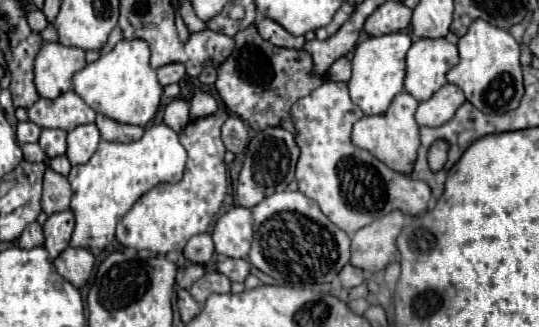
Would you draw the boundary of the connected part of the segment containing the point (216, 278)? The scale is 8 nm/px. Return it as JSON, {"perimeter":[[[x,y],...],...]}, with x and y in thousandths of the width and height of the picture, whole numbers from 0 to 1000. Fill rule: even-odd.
{"perimeter":[[[388,832],[373,856],[365,856],[351,893],[369,930],[377,930],[384,905],[395,893],[425,893],[425,875],[429,875],[429,856],[417,838]]]}

